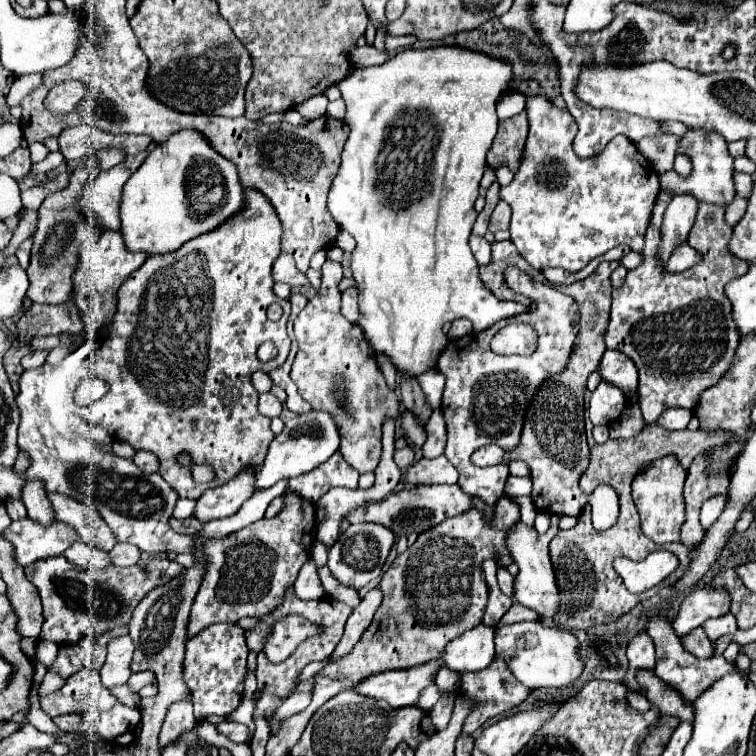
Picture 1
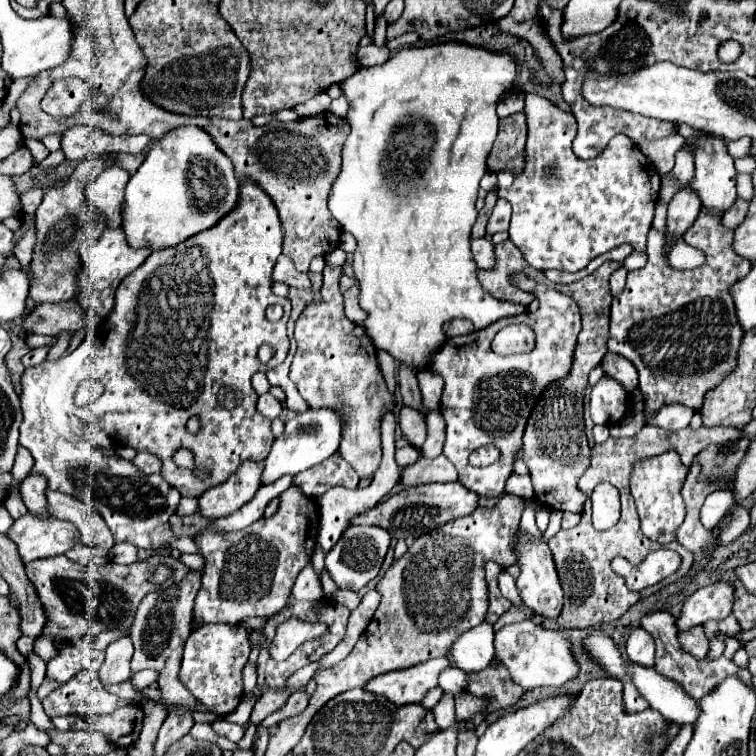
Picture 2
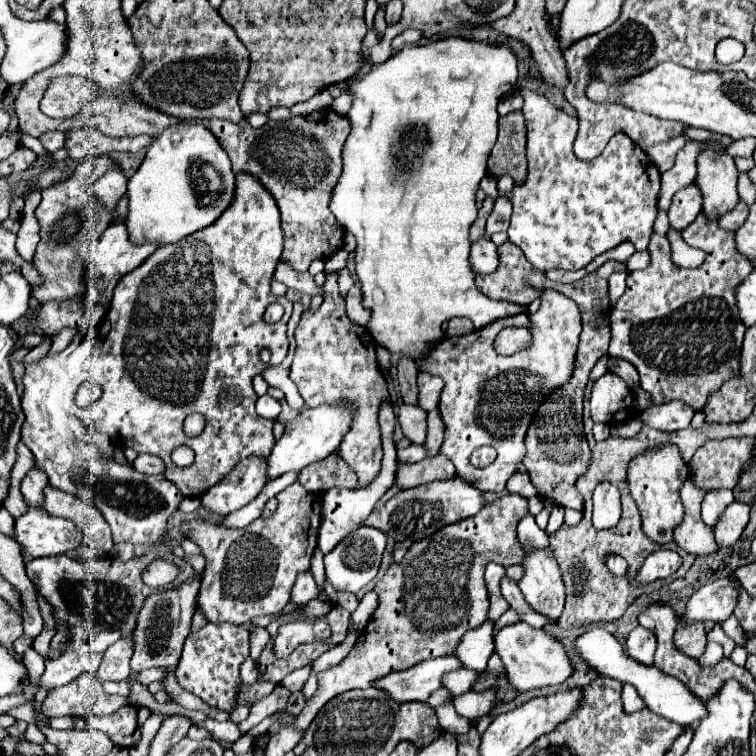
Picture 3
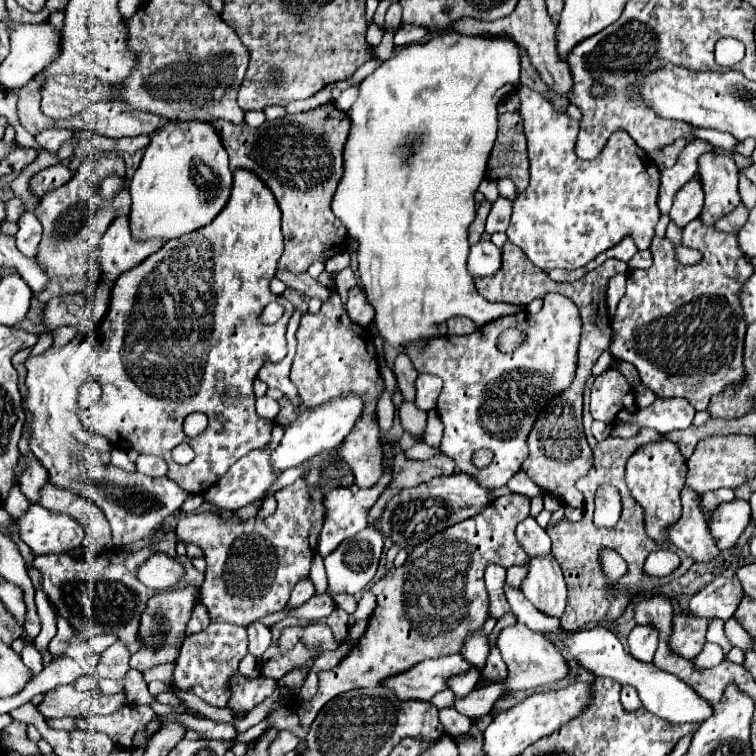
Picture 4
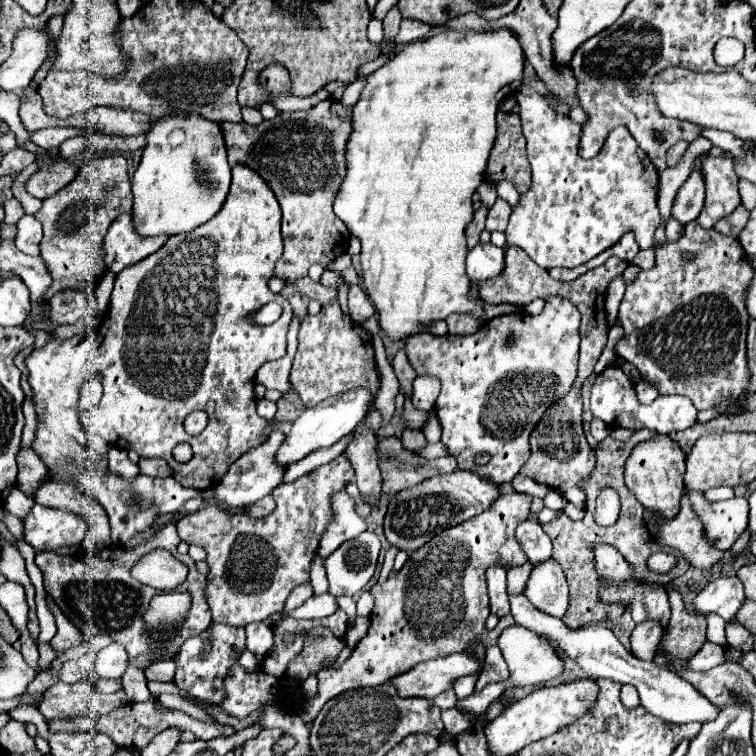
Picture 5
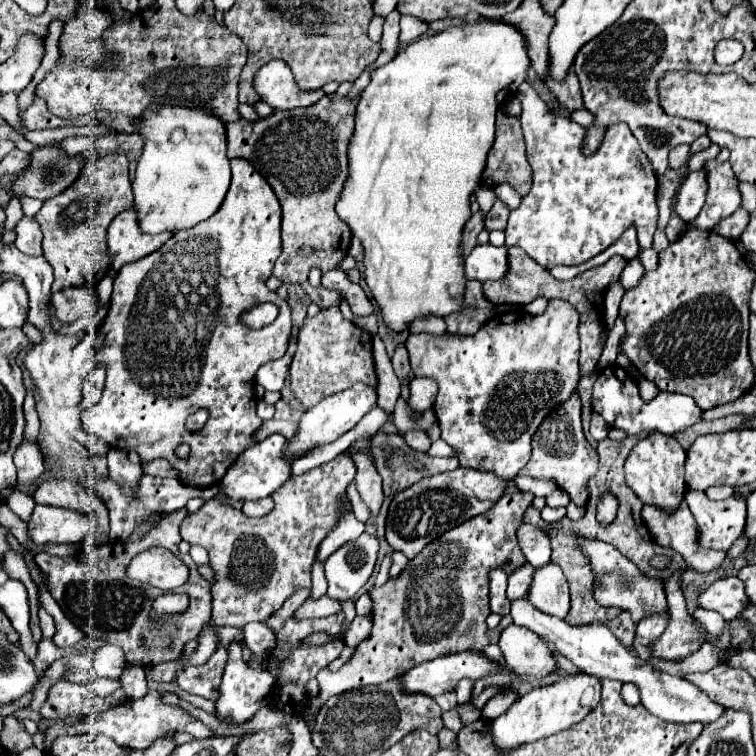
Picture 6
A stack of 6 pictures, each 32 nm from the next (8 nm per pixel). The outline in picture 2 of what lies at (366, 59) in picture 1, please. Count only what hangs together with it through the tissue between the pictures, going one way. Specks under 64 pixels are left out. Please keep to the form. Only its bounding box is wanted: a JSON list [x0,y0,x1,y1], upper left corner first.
[356,45,390,67]

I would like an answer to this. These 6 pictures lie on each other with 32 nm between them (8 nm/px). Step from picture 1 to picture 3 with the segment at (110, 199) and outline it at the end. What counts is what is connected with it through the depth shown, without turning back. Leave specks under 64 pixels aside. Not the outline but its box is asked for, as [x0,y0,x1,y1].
[90,170,128,210]

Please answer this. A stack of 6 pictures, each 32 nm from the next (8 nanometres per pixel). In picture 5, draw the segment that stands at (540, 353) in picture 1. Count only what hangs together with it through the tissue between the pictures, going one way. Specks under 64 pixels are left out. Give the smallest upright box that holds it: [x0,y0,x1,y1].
[406,296,580,482]

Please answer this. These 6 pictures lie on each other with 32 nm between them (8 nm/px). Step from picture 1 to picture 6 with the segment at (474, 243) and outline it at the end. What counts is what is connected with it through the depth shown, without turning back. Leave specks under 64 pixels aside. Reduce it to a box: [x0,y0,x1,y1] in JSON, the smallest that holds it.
[464,244,508,280]

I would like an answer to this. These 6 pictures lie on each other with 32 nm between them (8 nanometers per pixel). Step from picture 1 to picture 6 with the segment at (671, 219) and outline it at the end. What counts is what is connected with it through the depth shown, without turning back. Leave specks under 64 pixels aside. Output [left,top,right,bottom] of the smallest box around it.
[676,168,708,222]

